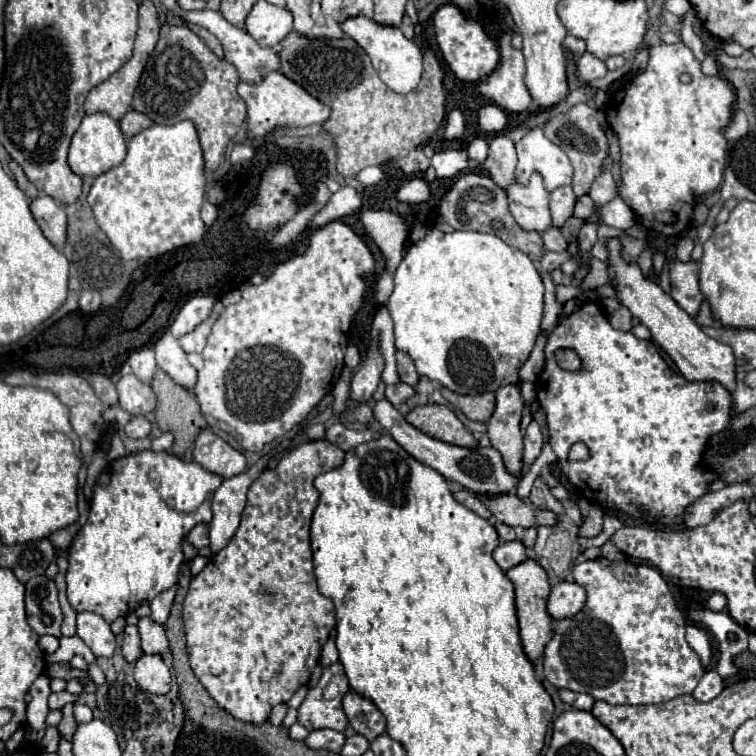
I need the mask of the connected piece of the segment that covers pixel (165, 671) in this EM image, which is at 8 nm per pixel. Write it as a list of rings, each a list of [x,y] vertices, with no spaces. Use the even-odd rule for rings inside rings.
[[[142,653],[134,663],[134,679],[142,689],[156,695],[164,695],[170,689],[170,669],[160,655]]]

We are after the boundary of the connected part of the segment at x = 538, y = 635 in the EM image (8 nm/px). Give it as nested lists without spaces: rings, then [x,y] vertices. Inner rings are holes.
[[[526,559],[526,561],[510,567],[506,571],[506,577],[514,583],[514,589],[516,589],[516,609],[518,609],[518,623],[520,623],[520,637],[522,637],[524,653],[528,655],[528,659],[536,661],[542,655],[546,643],[554,635],[552,633],[552,617],[546,611],[546,603],[548,603],[548,595],[550,595],[548,573],[534,559]]]

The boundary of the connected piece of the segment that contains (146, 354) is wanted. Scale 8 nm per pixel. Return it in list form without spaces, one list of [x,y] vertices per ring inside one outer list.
[[[140,349],[140,351],[134,351],[130,355],[130,359],[122,365],[122,375],[136,375],[142,383],[150,385],[154,375],[158,371],[158,365],[156,365],[156,359],[154,359],[154,351],[152,349]]]

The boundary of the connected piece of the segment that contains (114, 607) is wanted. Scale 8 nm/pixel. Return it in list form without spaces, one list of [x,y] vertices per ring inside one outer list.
[[[146,449],[108,463],[94,487],[94,503],[90,503],[88,521],[74,537],[70,549],[66,583],[72,609],[76,613],[98,613],[112,623],[116,617],[124,617],[128,611],[134,611],[140,601],[154,599],[158,591],[172,587],[182,563],[182,539],[194,525],[210,523],[210,499],[220,483],[220,475],[206,471],[196,461],[184,463],[166,451],[154,453]]]

